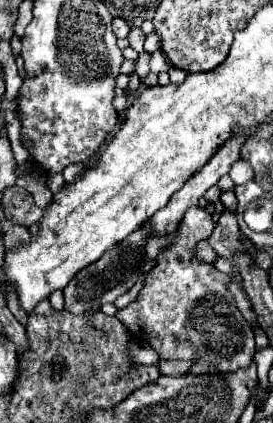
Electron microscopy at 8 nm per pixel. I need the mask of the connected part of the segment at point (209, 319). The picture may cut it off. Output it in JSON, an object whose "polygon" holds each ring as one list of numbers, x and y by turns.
{"polygon":[[194,207,188,209,176,239,162,249,156,257,156,265,146,275,144,287,136,301,132,301,128,307,120,309,116,317,126,325,126,329,138,339,146,341,150,347,154,347,160,355,160,359,184,359,190,361,190,375,210,375,210,373,234,373,238,369,250,367,256,351,254,343,254,331,250,323,240,315,240,309,236,307,236,301,232,299,232,293,228,291,228,275,220,273,214,265,202,263,194,259,194,247,202,239,206,239,214,229,212,217,202,209]]}

